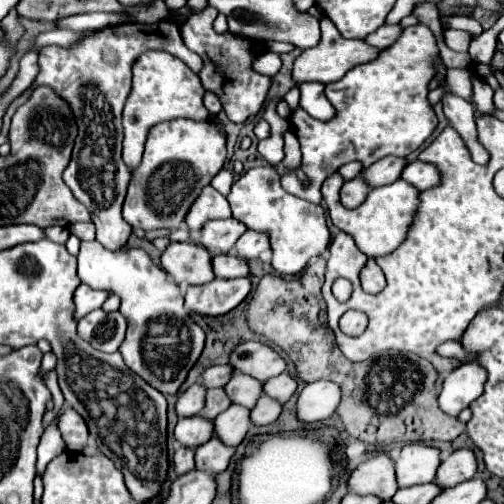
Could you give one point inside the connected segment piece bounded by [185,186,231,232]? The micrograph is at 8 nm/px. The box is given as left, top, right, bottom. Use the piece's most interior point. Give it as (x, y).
(211, 204)

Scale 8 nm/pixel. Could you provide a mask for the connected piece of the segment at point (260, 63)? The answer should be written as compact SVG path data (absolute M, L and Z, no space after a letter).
M265 52L265 54L259 54L255 60L253 60L253 68L257 72L261 72L263 76L273 76L279 68L281 68L281 58L279 54L275 52Z

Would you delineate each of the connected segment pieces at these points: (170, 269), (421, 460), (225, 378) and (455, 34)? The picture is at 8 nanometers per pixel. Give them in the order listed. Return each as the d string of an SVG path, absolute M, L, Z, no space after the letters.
M171 242L161 254L163 270L177 282L187 282L191 286L207 284L215 278L213 274L213 256L205 246L189 242Z
M421 442L405 444L401 450L399 460L395 462L397 468L397 482L399 488L427 484L435 480L435 472L441 464L439 448L425 446Z
M217 364L217 366L211 366L203 372L203 380L201 384L205 384L207 388L217 388L217 386L225 386L229 382L233 374L233 366L231 364Z
M449 28L449 30L445 32L445 44L447 44L449 48L457 50L457 52L467 52L471 38L473 38L473 36L471 36L469 32L463 32L463 30L453 30L453 28Z

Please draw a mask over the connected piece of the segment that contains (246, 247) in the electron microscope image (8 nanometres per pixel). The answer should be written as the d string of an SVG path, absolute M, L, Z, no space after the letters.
M247 230L235 244L235 254L253 260L253 258L272 258L271 242L267 232Z

